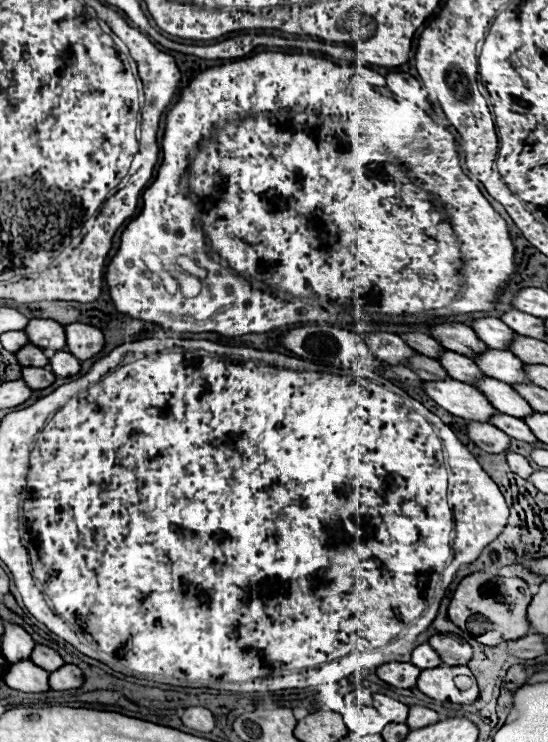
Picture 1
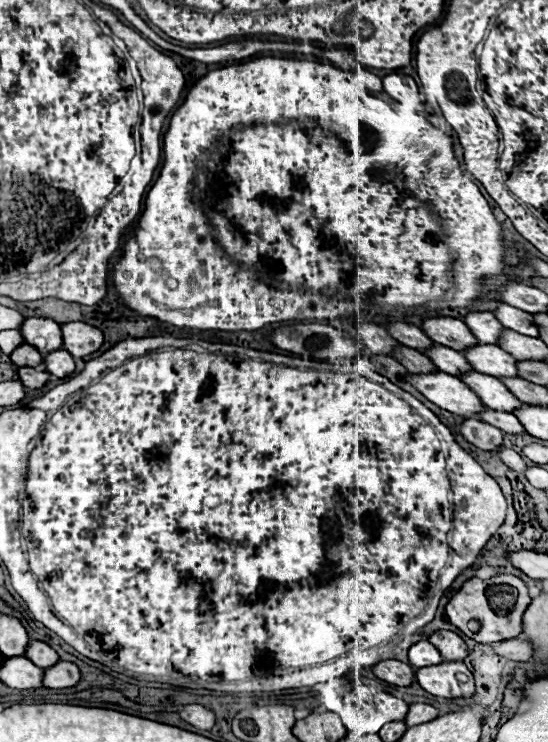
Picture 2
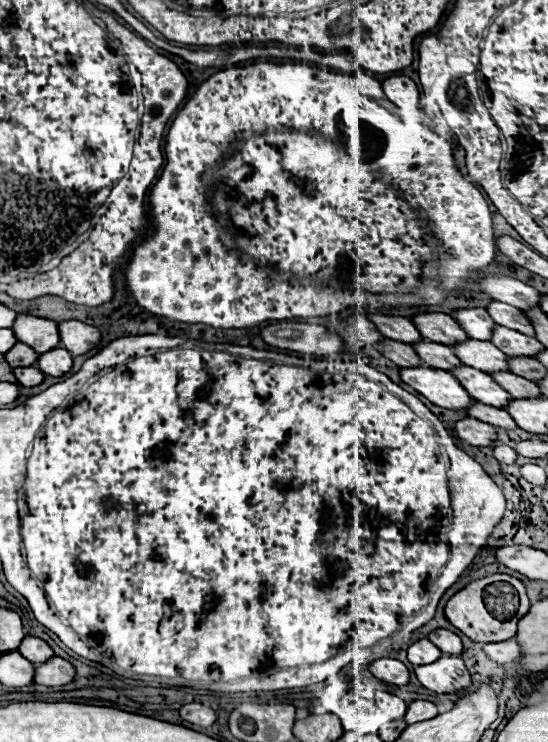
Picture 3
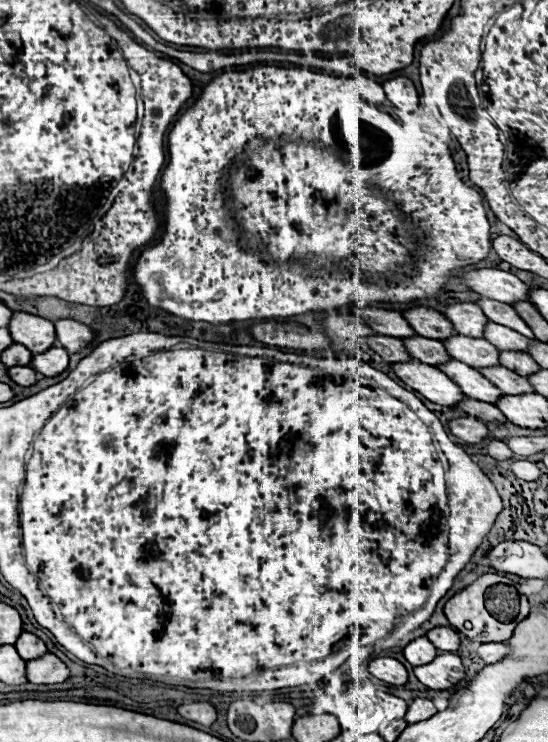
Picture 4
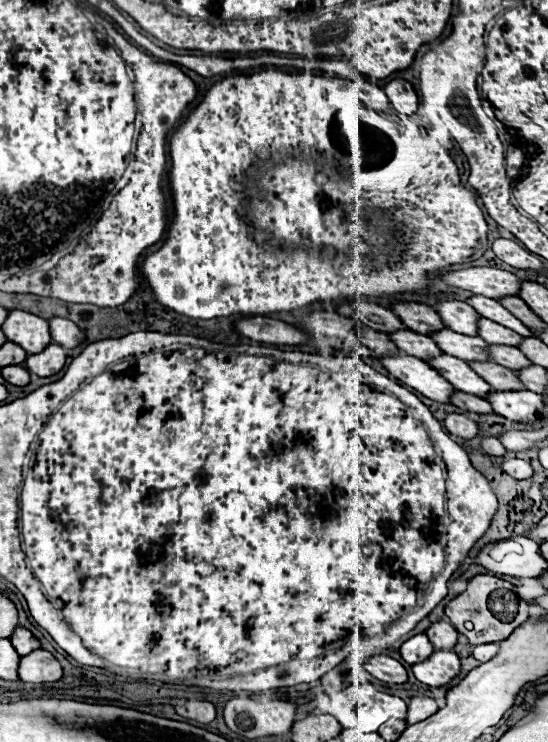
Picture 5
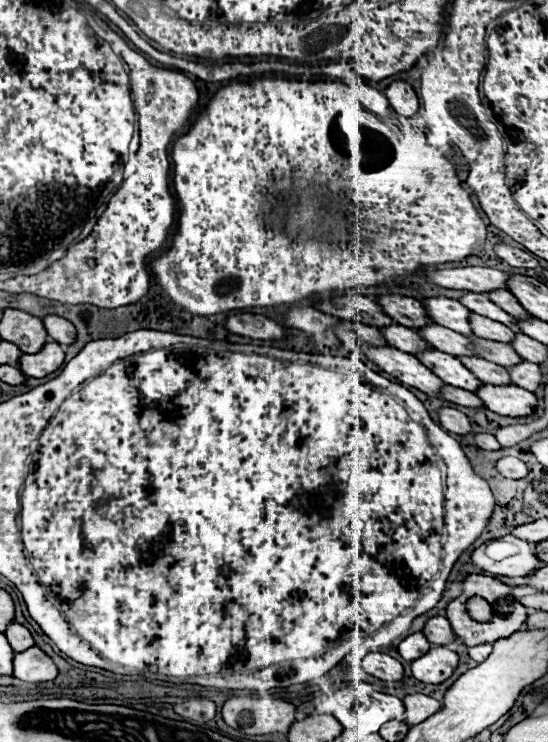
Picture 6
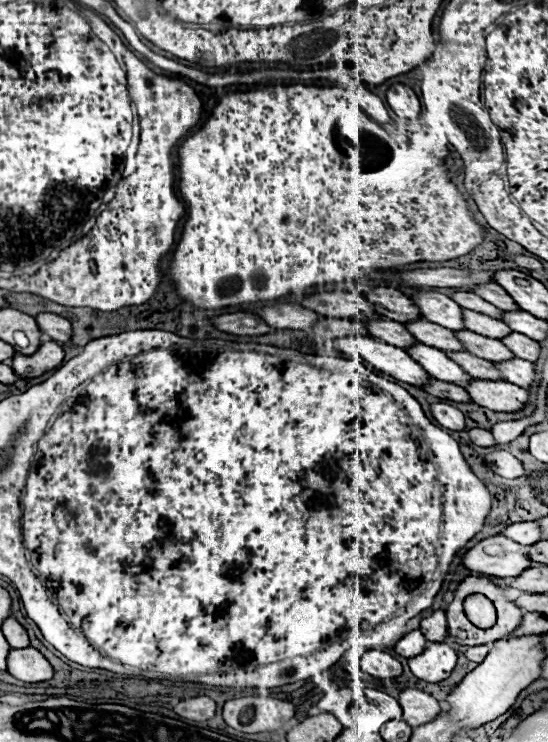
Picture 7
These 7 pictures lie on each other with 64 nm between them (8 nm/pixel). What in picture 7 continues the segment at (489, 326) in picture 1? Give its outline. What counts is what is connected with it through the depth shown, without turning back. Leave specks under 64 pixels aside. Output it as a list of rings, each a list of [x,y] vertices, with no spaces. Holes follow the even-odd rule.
[[[416,292],[412,296],[412,300],[420,308],[424,320],[440,324],[440,326],[454,330],[454,332],[464,330],[462,306],[458,306],[452,298],[438,294],[438,292]]]

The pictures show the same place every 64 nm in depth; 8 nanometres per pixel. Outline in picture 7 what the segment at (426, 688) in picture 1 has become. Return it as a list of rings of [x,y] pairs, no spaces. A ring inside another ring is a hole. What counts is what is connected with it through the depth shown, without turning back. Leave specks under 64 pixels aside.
[[[428,642],[422,654],[408,660],[410,670],[424,682],[440,682],[448,678],[456,666],[456,652],[446,642]]]

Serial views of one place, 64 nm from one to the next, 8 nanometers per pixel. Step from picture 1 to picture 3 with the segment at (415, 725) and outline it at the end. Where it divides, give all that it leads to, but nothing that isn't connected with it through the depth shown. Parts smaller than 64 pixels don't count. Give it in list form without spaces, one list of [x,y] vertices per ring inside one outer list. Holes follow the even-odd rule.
[[[416,700],[408,706],[408,712],[404,716],[404,720],[408,724],[416,724],[416,722],[422,722],[422,720],[430,720],[438,716],[438,708],[432,704],[432,702],[424,702],[424,700]]]

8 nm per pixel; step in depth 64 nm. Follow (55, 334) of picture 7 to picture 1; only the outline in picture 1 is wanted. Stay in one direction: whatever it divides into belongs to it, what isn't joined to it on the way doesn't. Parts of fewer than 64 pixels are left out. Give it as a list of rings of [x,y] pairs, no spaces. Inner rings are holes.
[[[66,326],[66,350],[78,360],[88,360],[104,348],[104,334],[92,326]]]

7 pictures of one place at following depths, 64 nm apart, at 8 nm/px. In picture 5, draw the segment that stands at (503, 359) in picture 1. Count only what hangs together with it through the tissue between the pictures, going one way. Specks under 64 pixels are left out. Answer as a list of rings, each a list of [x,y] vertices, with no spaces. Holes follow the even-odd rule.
[[[446,328],[446,330],[436,332],[432,338],[444,350],[444,354],[452,354],[454,358],[460,358],[464,362],[488,362],[490,360],[488,342],[484,342],[480,336],[464,336]]]

